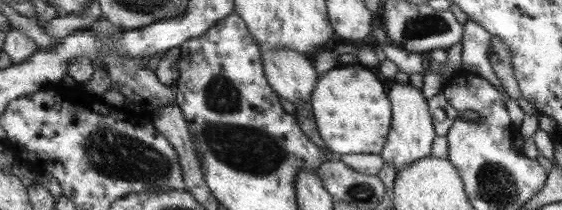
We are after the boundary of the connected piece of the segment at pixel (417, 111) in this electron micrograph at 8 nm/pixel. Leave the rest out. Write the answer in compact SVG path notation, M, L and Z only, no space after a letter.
M391 81L389 92L390 104L393 104L393 126L389 131L385 146L382 147L380 155L382 160L392 164L394 171L410 166L414 160L424 159L430 155L430 144L436 138L432 117L426 106L426 99L418 87L407 82L405 84Z

